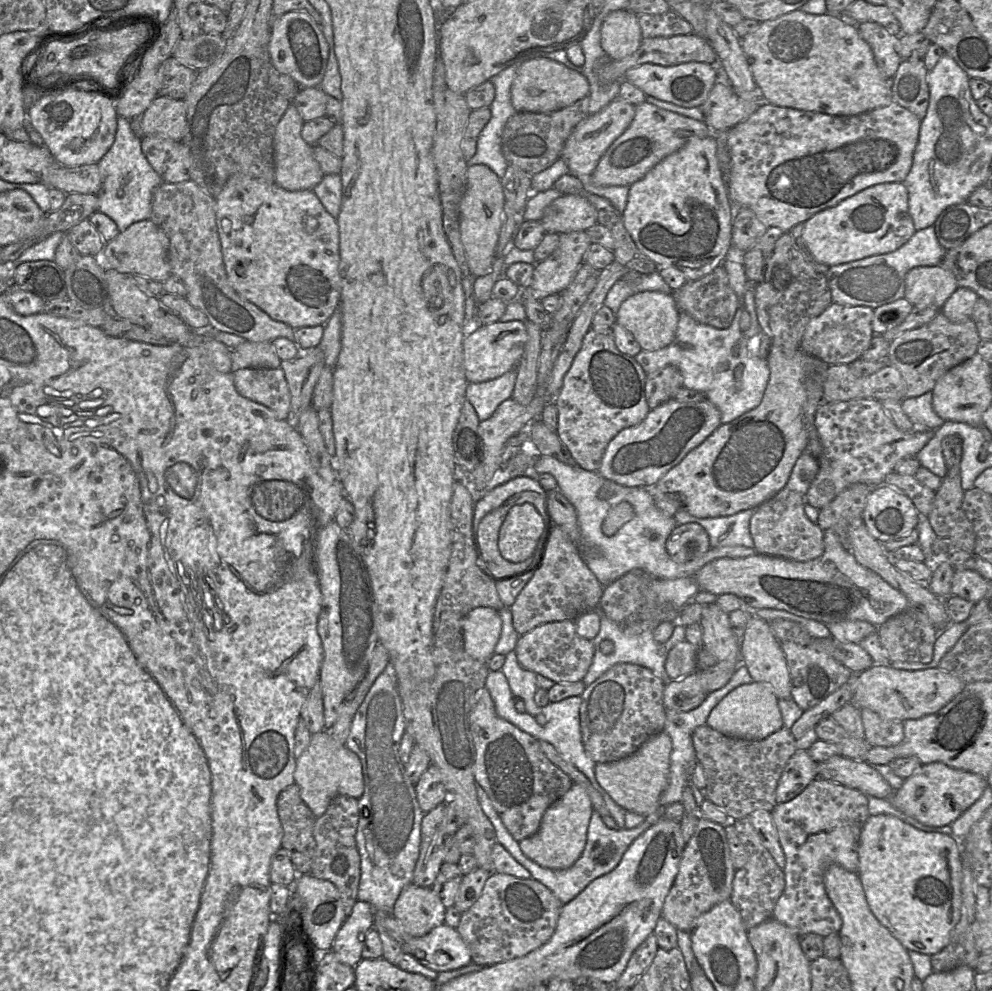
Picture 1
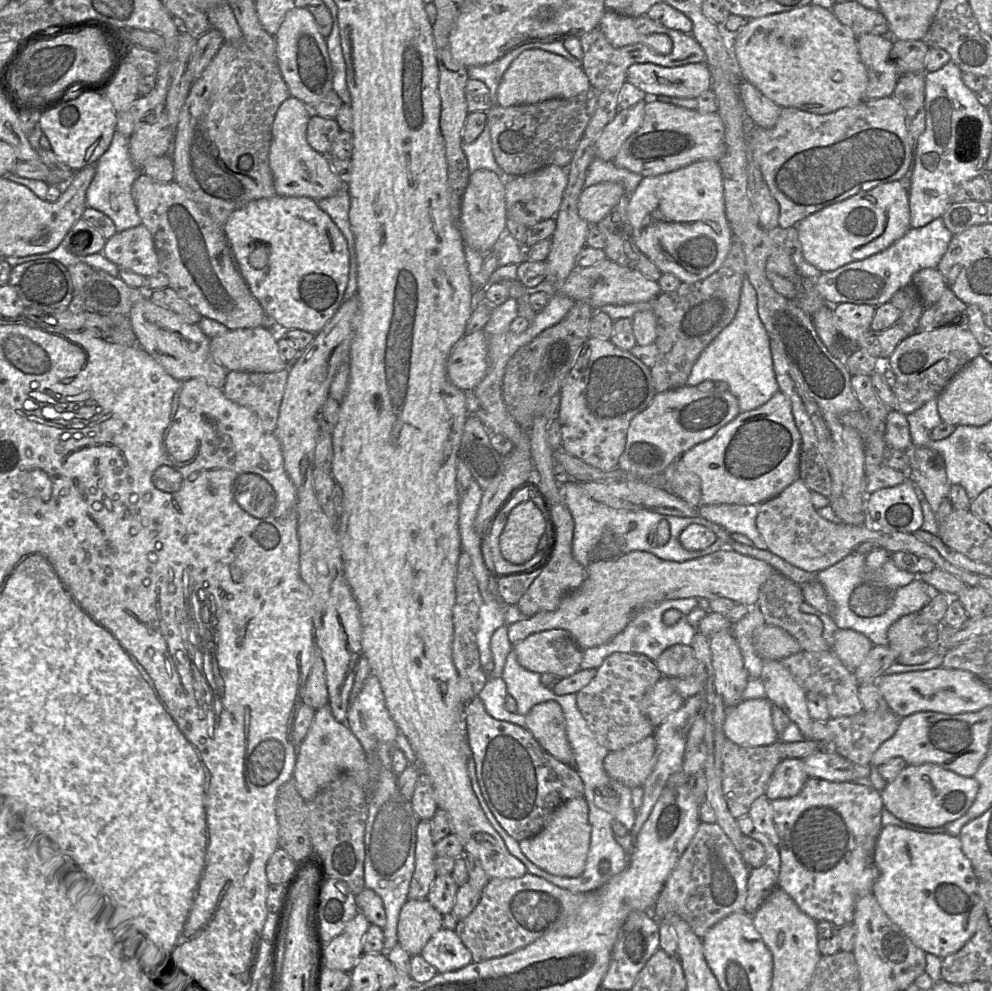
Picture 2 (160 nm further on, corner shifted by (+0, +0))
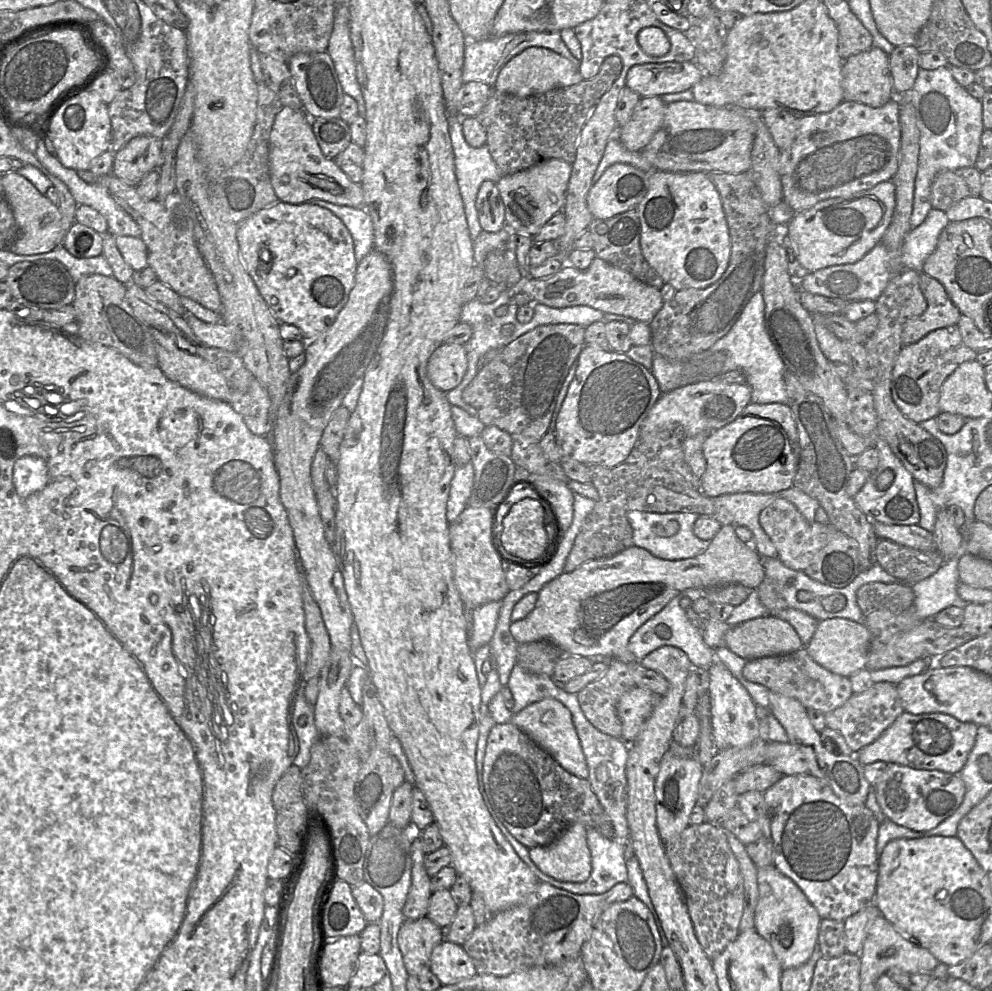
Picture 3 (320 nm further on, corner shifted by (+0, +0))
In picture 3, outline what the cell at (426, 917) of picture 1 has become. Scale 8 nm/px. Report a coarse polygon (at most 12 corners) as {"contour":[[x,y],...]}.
{"contour":[[427,916],[405,920],[398,946],[409,975],[430,971],[445,930]]}

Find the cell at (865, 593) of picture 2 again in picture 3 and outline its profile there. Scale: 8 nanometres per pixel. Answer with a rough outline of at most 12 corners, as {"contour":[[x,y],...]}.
{"contour":[[909,584],[861,586],[865,668],[906,666],[972,639],[916,614]]}

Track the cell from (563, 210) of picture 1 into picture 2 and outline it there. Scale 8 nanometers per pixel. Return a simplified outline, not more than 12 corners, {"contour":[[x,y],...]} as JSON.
{"contour":[[601,182],[584,188],[578,212],[600,222],[625,195],[623,185]]}

